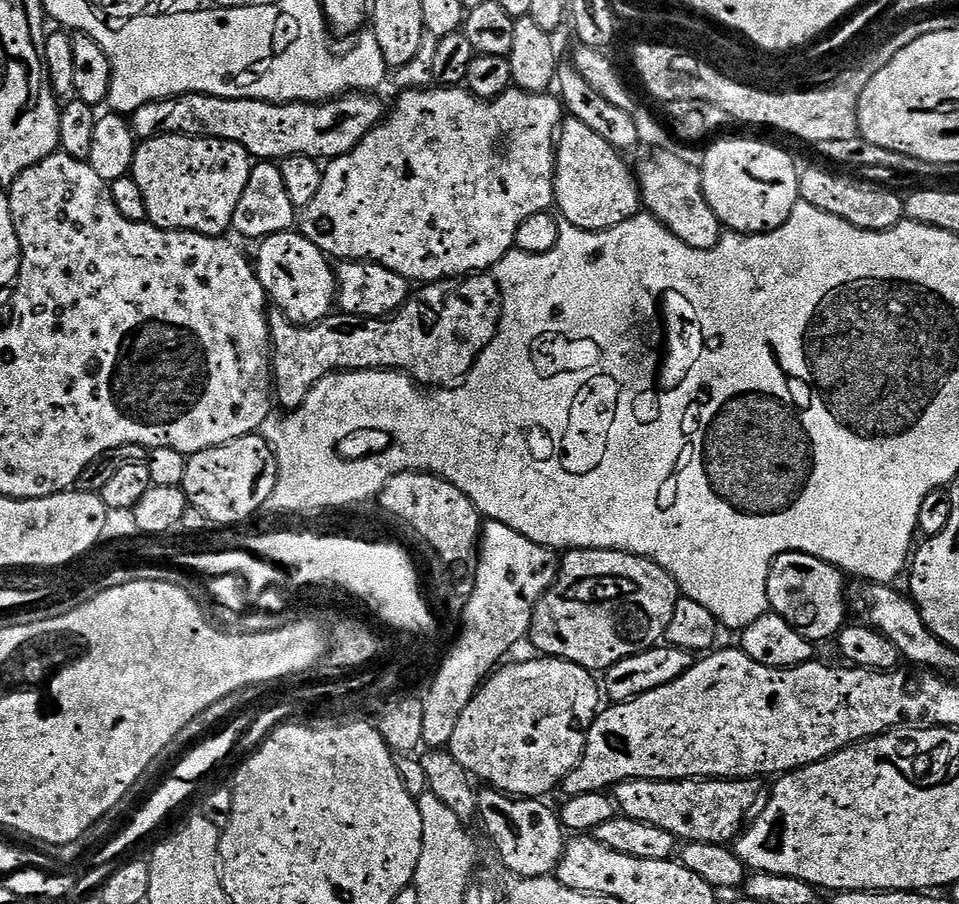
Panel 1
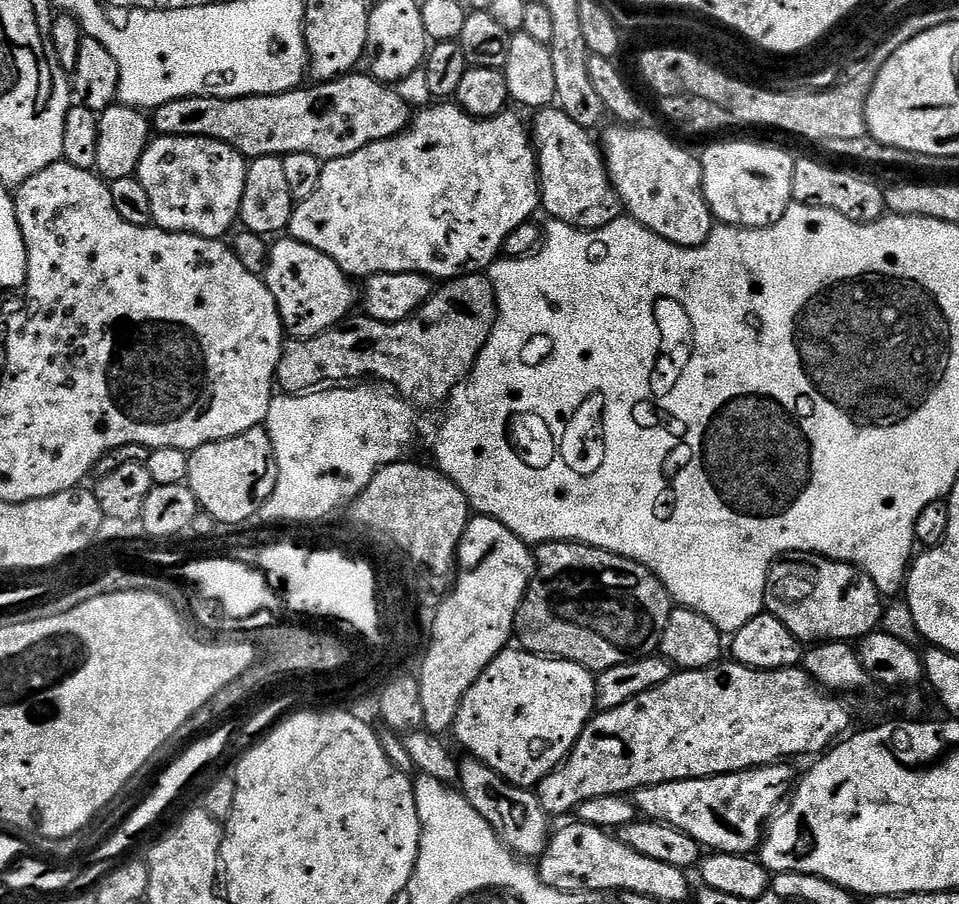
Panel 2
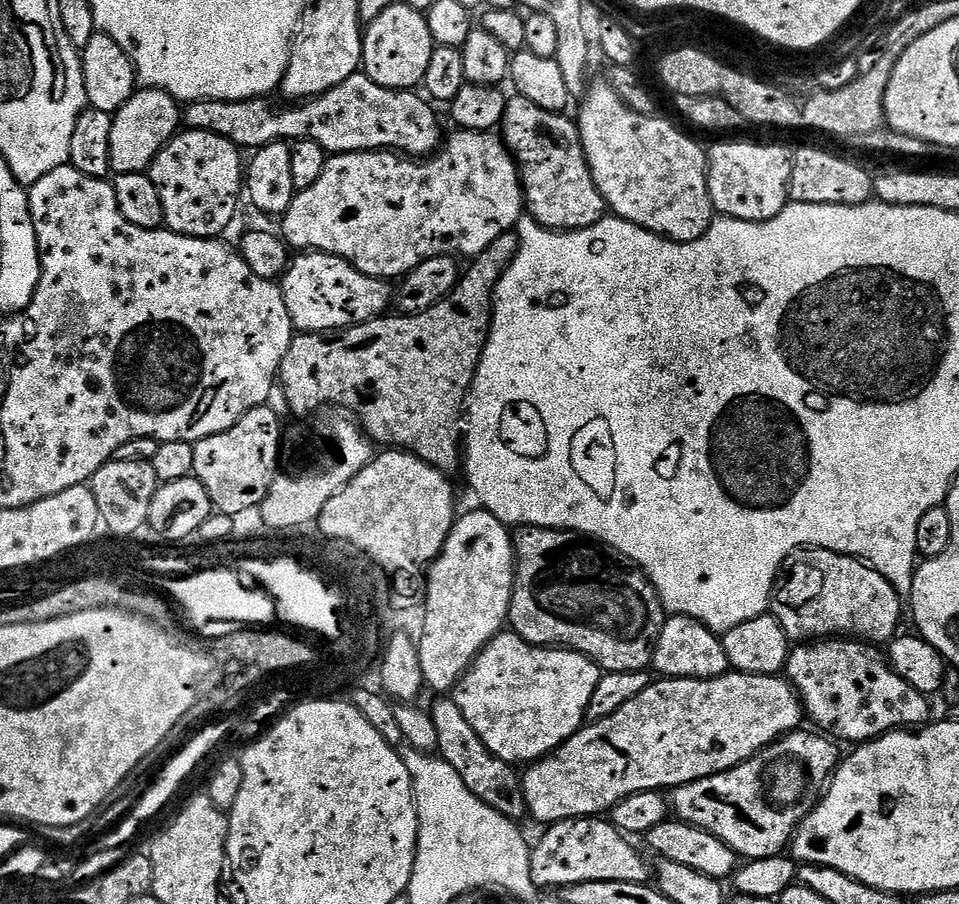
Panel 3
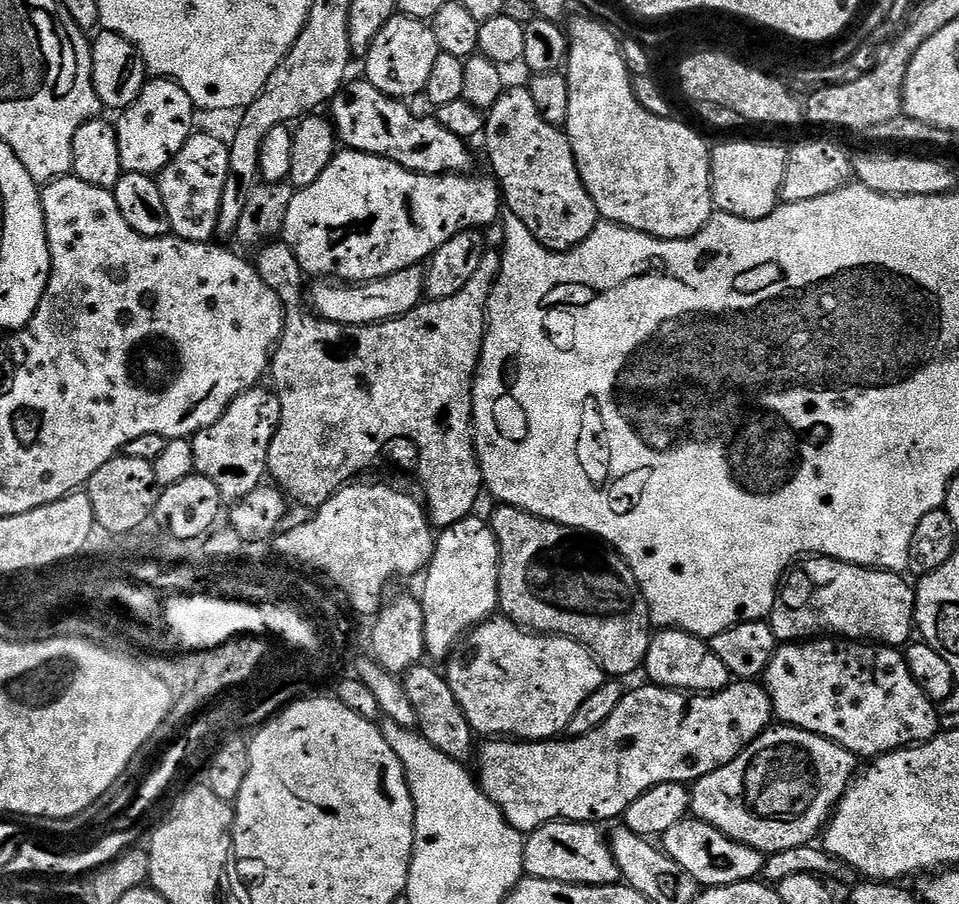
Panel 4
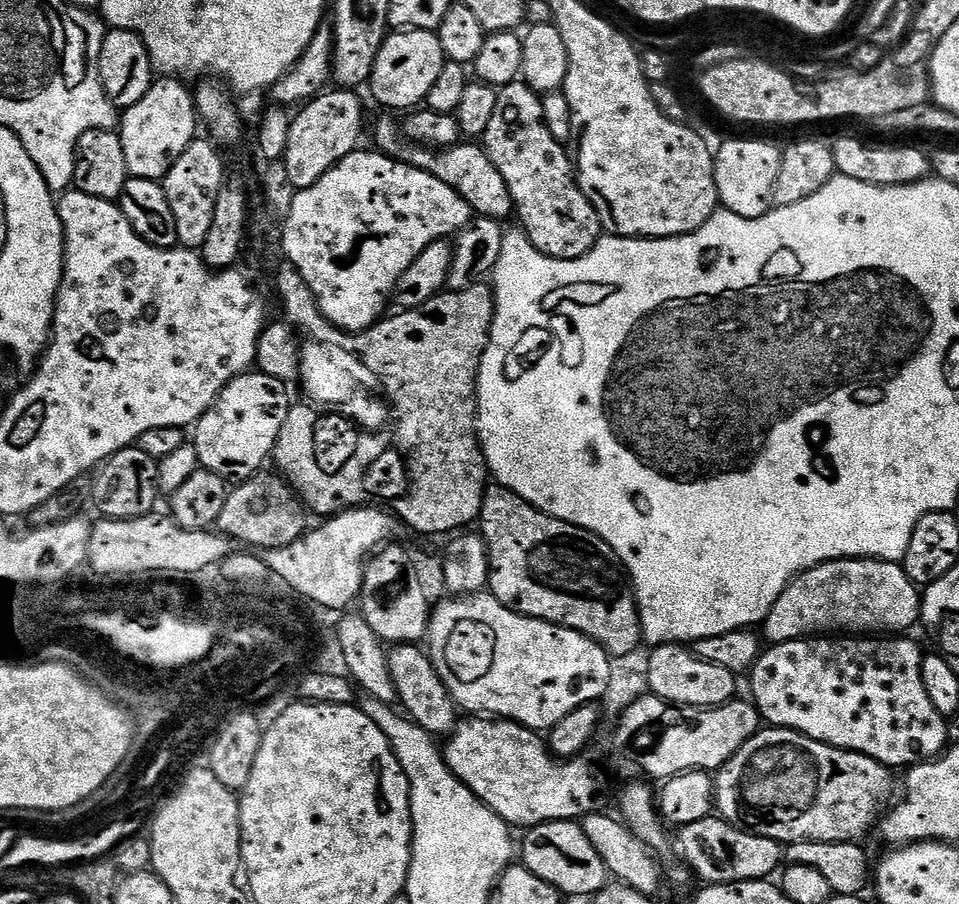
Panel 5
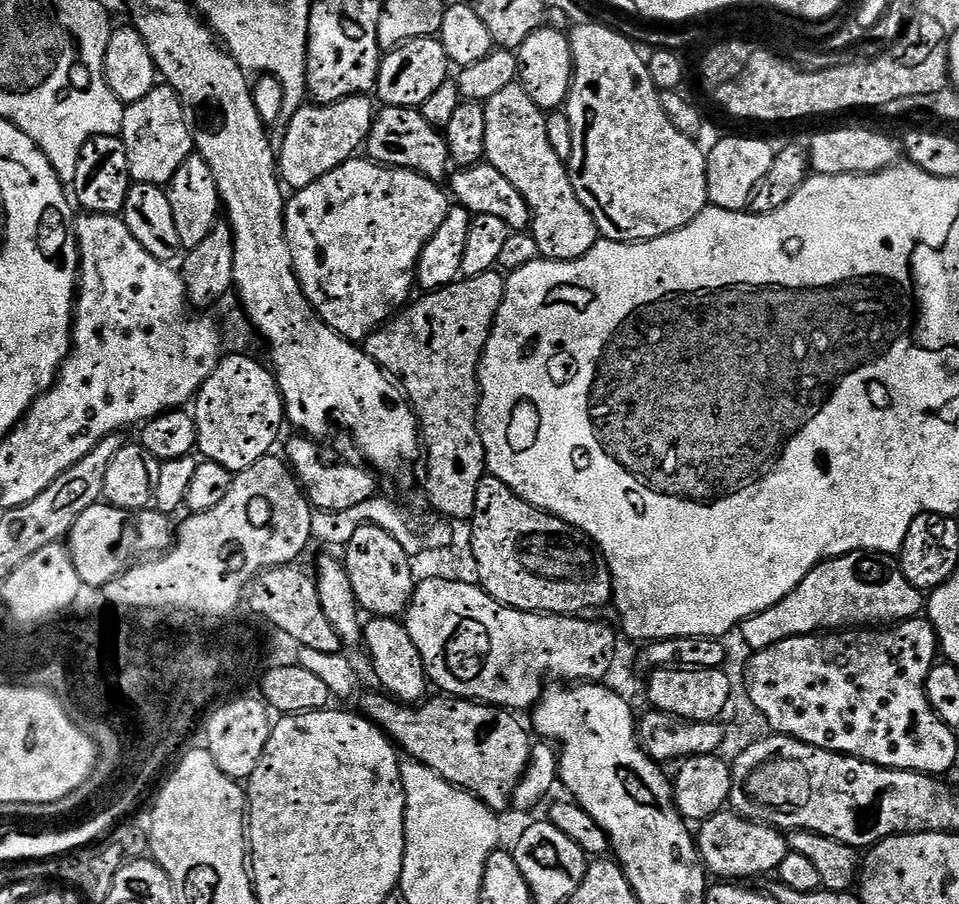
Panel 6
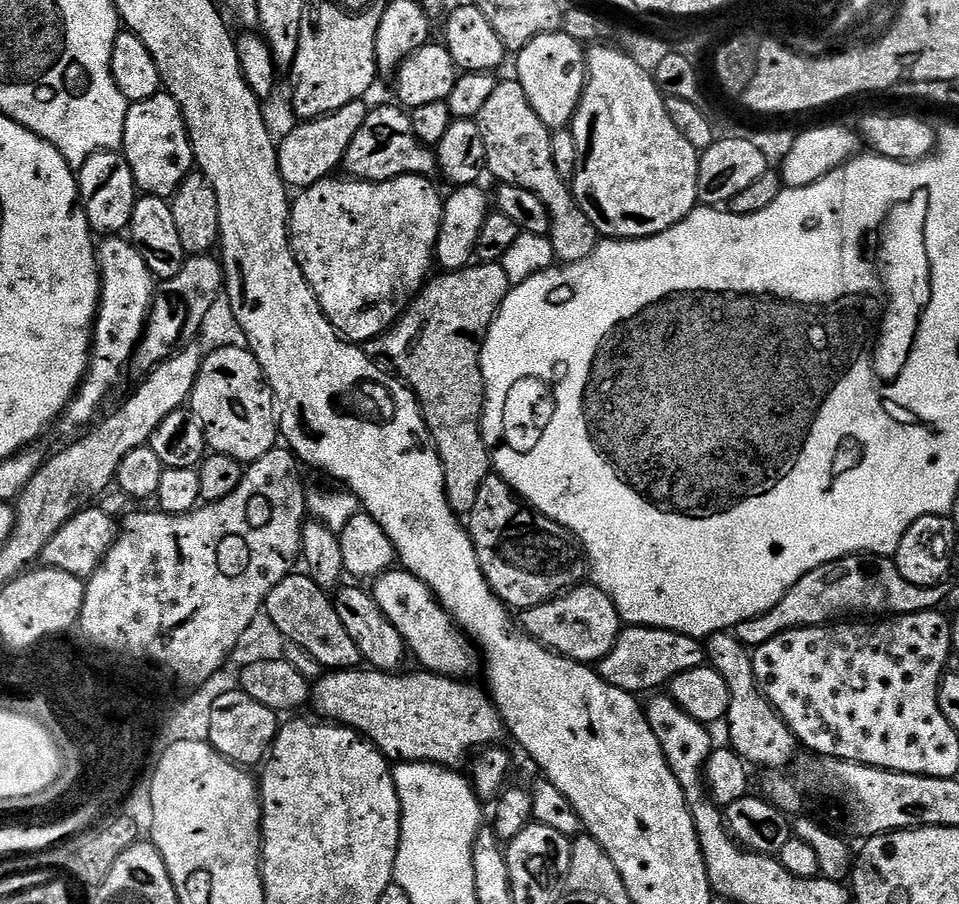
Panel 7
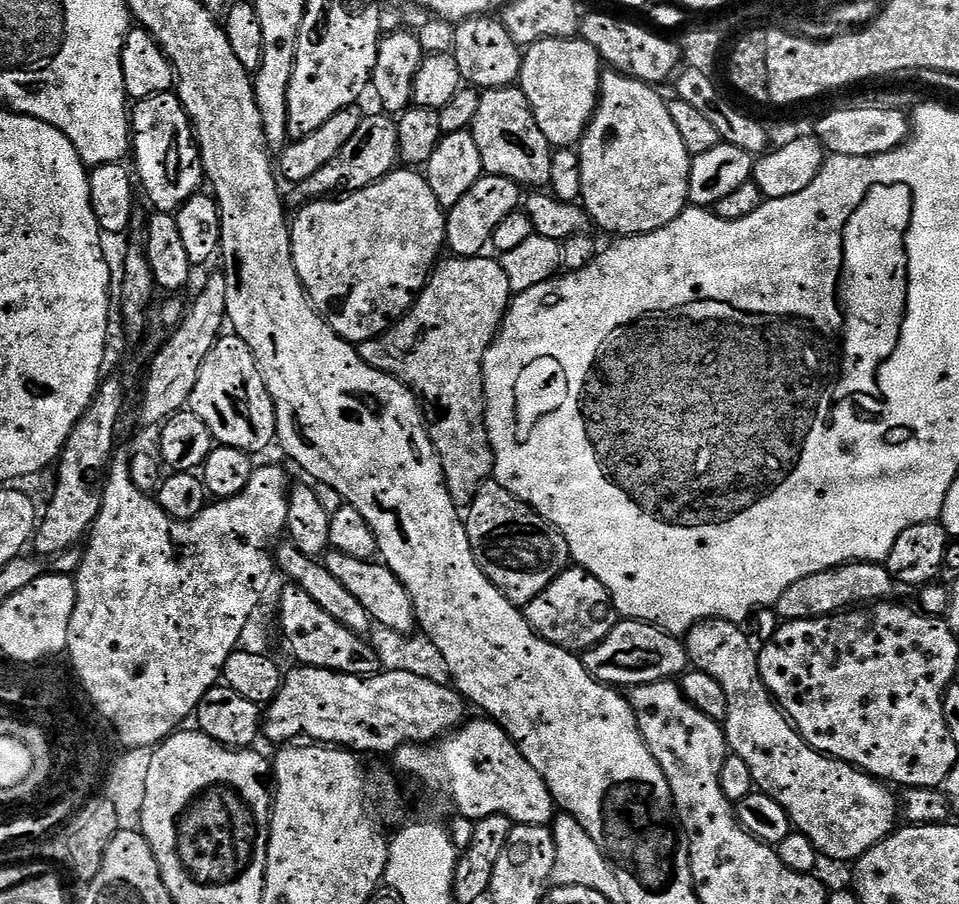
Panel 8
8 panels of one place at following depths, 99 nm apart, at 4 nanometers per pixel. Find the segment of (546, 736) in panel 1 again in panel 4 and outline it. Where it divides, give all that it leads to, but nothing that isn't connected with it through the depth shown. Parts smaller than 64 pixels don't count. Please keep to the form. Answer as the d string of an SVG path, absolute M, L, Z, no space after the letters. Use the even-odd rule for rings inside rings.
M489 618L467 637L469 652L447 661L446 679L473 733L484 738L551 740L567 733L574 710L604 684L606 673L589 648L565 636L525 630L507 618Z

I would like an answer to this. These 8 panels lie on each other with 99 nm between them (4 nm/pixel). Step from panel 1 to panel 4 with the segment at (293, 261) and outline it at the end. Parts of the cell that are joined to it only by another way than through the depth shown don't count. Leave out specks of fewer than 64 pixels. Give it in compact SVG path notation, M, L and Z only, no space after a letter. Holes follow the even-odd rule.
M417 266L403 268L389 276L368 280L365 284L347 282L316 282L312 288L310 304L321 320L335 324L381 324L410 314L425 299L425 269Z

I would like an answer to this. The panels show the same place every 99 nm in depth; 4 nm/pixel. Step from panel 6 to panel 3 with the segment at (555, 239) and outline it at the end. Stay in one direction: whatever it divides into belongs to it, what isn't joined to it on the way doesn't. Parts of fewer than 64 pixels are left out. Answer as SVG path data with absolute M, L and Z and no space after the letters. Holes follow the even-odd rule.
M516 94L506 106L502 139L516 160L524 186L527 215L553 232L577 232L594 226L606 215L606 205L592 177L580 130L568 114L542 110Z

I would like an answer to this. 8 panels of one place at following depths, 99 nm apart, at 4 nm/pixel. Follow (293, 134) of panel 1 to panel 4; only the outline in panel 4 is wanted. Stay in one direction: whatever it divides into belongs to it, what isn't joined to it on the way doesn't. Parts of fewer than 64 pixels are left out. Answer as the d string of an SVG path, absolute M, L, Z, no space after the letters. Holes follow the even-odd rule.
M366 78L345 83L330 102L330 119L345 149L386 158L411 172L427 176L468 174L473 171L472 152L462 138L446 130L435 115L415 116L403 99L382 94Z

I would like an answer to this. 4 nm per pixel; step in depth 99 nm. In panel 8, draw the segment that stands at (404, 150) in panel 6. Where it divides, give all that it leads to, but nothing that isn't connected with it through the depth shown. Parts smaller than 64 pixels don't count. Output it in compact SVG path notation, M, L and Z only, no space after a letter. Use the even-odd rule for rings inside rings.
M365 115L357 132L350 137L350 142L338 150L335 158L330 158L322 170L317 170L306 182L295 185L294 192L300 202L311 202L321 198L332 198L337 194L357 192L371 184L377 184L383 176L397 167L400 160L398 146L398 123L391 115Z

